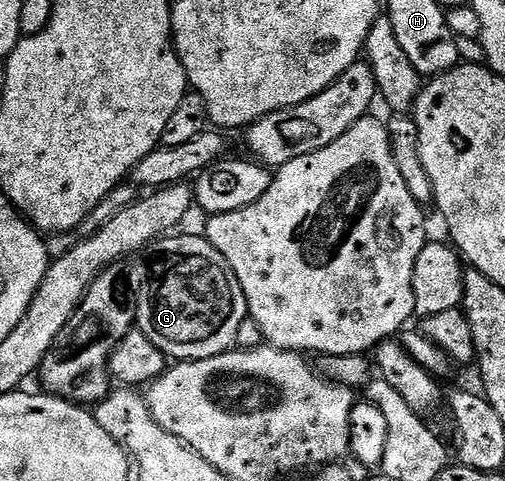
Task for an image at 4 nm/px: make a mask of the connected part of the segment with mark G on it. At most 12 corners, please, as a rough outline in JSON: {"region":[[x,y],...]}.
{"region":[[200,234],[162,237],[135,327],[173,361],[221,355],[249,313]]}

